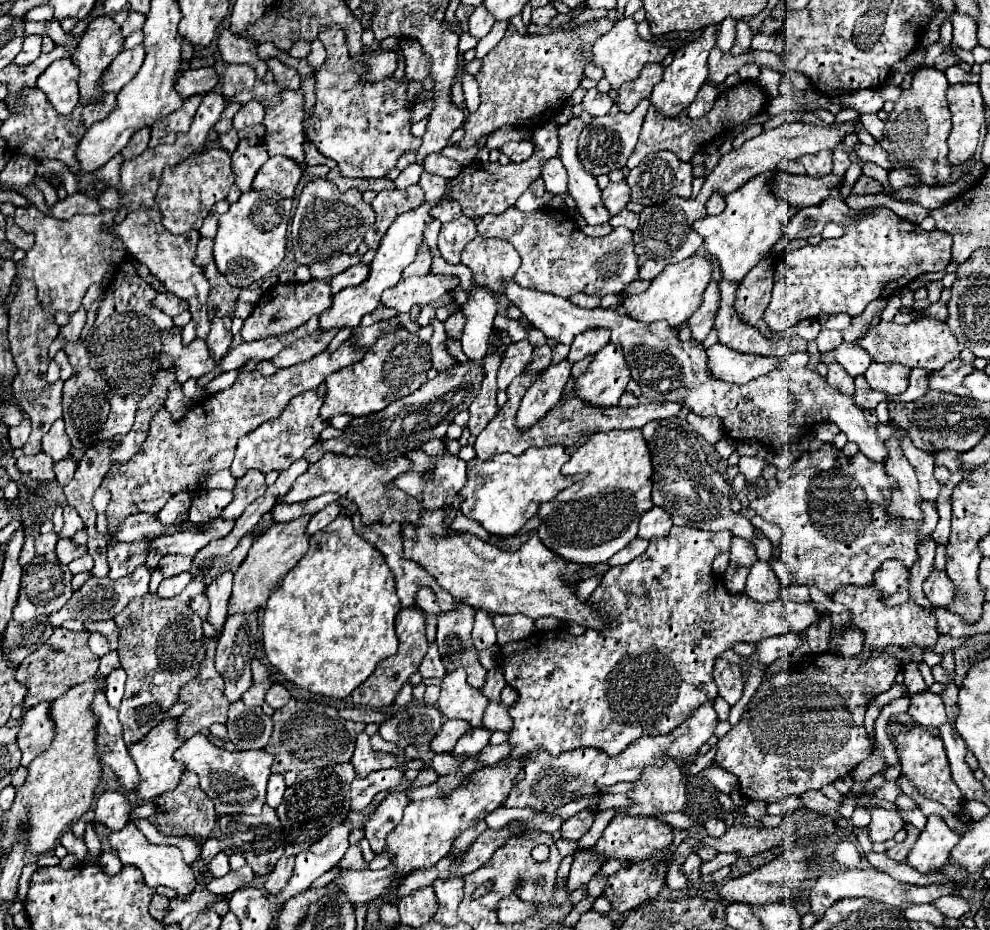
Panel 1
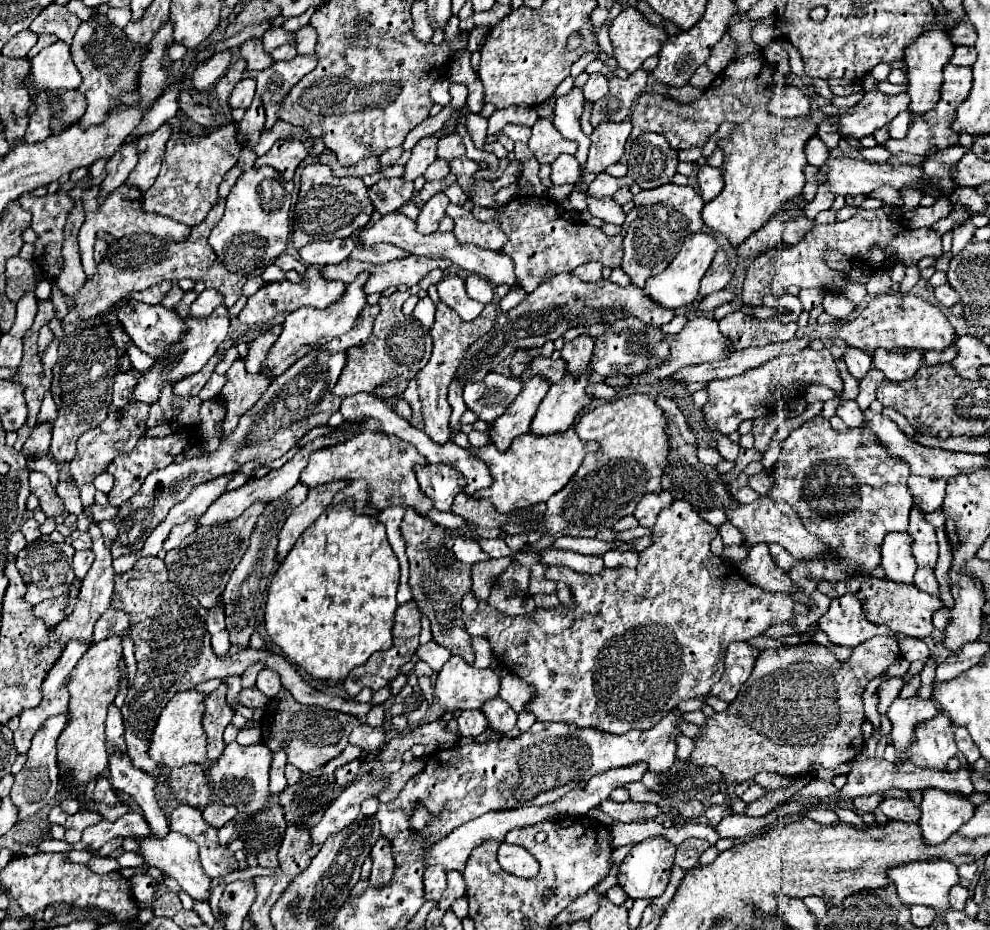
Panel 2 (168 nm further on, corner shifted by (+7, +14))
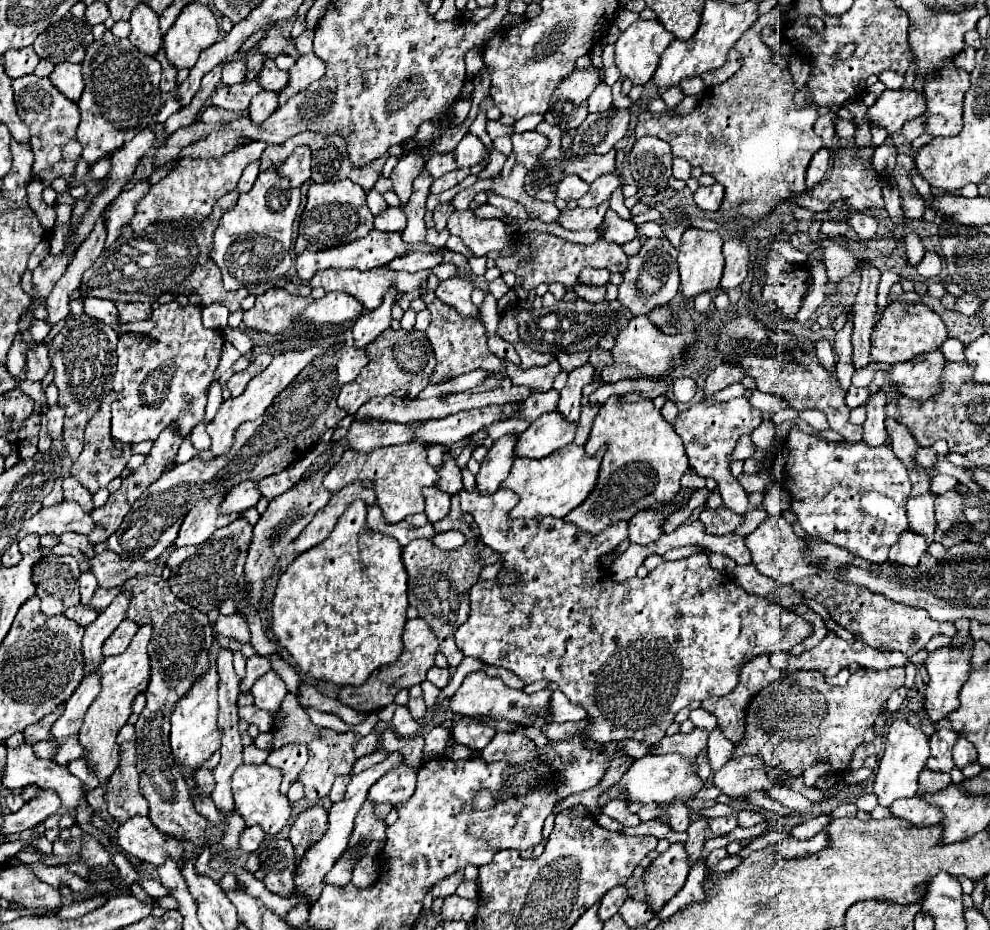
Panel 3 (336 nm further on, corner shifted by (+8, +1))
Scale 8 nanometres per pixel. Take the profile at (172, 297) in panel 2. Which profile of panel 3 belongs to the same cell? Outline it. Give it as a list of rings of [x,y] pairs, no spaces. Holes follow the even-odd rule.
[[[151,319],[136,323],[126,323],[122,325],[122,332],[150,333],[154,326],[155,323]]]

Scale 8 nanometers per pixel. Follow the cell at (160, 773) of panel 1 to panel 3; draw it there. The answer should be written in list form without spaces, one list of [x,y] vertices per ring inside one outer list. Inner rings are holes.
[[[218,641],[212,643],[212,667],[196,687],[184,699],[176,703],[176,709],[172,711],[172,731],[170,731],[170,747],[172,747],[172,757],[180,767],[192,767],[198,769],[220,749],[220,731],[216,727],[216,715],[218,715],[218,697],[216,697],[216,687],[218,687],[218,675],[216,675],[216,651],[220,651]]]

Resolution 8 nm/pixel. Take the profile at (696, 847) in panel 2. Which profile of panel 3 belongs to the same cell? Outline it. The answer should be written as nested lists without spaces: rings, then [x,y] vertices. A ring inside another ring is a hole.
[[[698,819],[688,827],[688,839],[684,843],[686,855],[688,855],[688,865],[694,867],[702,859],[702,849],[704,849],[704,831],[708,827],[708,819]]]

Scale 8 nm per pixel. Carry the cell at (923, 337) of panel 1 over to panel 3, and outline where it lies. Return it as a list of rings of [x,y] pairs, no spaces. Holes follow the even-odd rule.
[[[896,301],[886,307],[882,313],[874,333],[872,333],[872,349],[870,349],[870,359],[876,363],[900,363],[900,361],[910,361],[922,353],[932,353],[942,347],[946,341],[948,331],[944,321],[926,305],[918,301]]]

